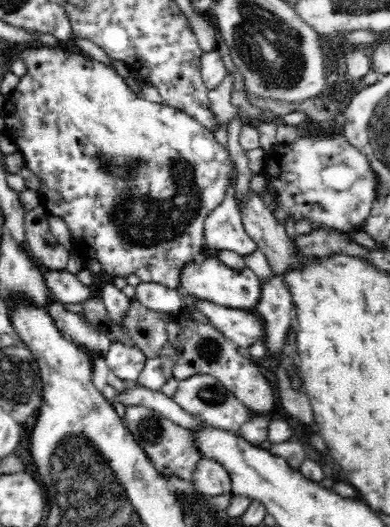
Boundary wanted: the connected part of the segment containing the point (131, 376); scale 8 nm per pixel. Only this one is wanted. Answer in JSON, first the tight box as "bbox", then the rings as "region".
{"bbox":[104,342,146,384],"region":[[[116,342],[110,343],[104,363],[119,379],[128,384],[135,383],[146,361],[146,357],[139,350]]]}

